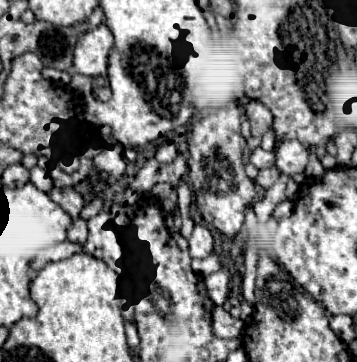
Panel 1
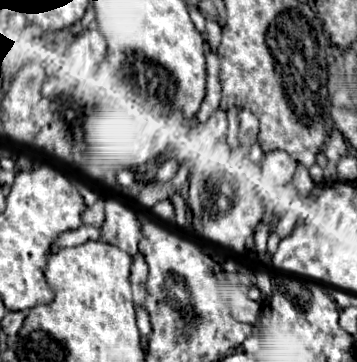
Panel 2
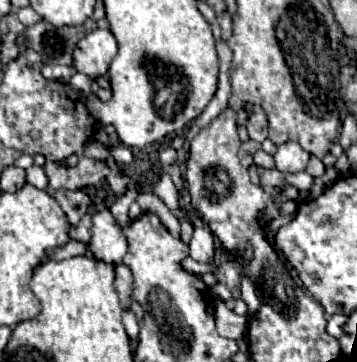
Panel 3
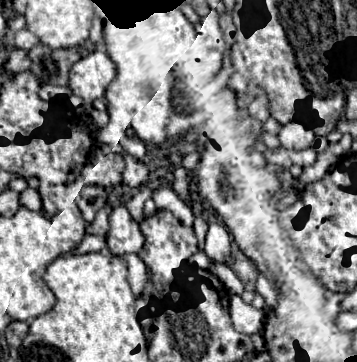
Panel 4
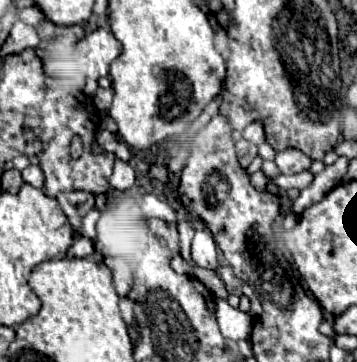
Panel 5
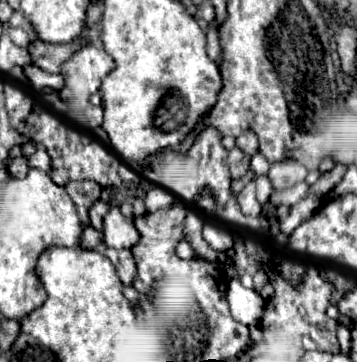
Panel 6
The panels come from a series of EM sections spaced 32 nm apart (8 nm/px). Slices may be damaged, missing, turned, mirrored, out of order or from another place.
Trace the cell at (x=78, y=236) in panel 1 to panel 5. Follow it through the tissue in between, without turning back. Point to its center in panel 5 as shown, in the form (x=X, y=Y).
(x=89, y=226)

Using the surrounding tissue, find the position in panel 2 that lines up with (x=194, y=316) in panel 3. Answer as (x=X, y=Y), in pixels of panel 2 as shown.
(x=210, y=299)

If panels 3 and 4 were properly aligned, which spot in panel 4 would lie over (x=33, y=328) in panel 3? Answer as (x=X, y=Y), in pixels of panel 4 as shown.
(x=47, y=323)

